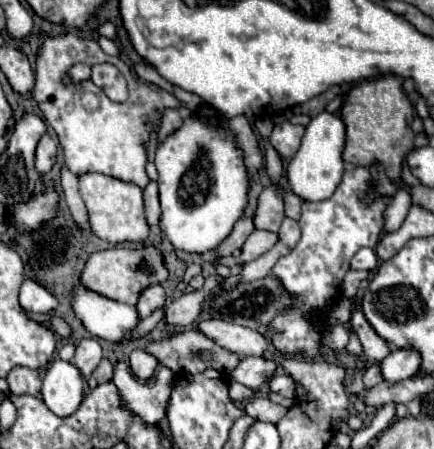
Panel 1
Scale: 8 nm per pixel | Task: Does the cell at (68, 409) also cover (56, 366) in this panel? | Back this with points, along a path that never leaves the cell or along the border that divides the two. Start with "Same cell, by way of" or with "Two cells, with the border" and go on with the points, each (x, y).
Same cell, by way of (61, 388)

